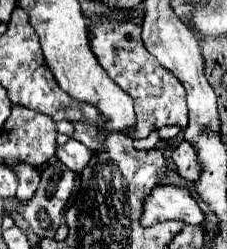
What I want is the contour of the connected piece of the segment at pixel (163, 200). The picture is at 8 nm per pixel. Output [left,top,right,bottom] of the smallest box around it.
[142,186,206,226]

